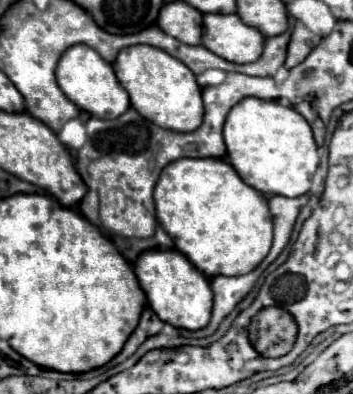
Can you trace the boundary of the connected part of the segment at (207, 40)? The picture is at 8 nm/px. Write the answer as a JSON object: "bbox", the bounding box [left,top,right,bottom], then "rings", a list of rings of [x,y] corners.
{"bbox":[202,14,264,64],"rings":[[[204,14],[204,32],[202,32],[202,46],[214,52],[216,56],[236,62],[236,64],[248,64],[258,60],[264,48],[264,36],[256,30],[246,26],[238,14]]]}

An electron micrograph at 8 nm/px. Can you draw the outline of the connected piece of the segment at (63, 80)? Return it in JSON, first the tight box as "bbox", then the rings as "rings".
{"bbox":[56,44,130,120],"rings":[[[86,44],[70,46],[56,68],[56,80],[62,92],[82,110],[88,114],[102,118],[102,120],[114,120],[114,116],[120,116],[130,108],[130,96],[128,92],[118,84],[114,76],[114,68],[110,62],[106,62],[94,48]]]}

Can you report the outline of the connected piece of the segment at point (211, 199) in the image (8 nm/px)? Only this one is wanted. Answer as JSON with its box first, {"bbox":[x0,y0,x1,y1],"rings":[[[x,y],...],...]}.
{"bbox":[154,158,272,276],"rings":[[[180,158],[168,164],[154,188],[156,218],[164,232],[202,274],[240,276],[252,272],[272,244],[268,198],[250,188],[222,158]]]}

